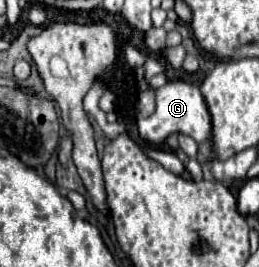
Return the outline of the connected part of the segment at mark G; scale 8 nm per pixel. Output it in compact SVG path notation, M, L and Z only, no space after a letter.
M172 80L166 82L162 88L156 90L156 110L152 112L152 116L142 118L138 122L138 134L142 140L154 144L154 146L162 146L166 142L168 136L178 136L178 134L186 134L190 138L194 138L198 144L208 144L212 142L212 118L208 112L208 106L200 94L200 88L182 80Z

